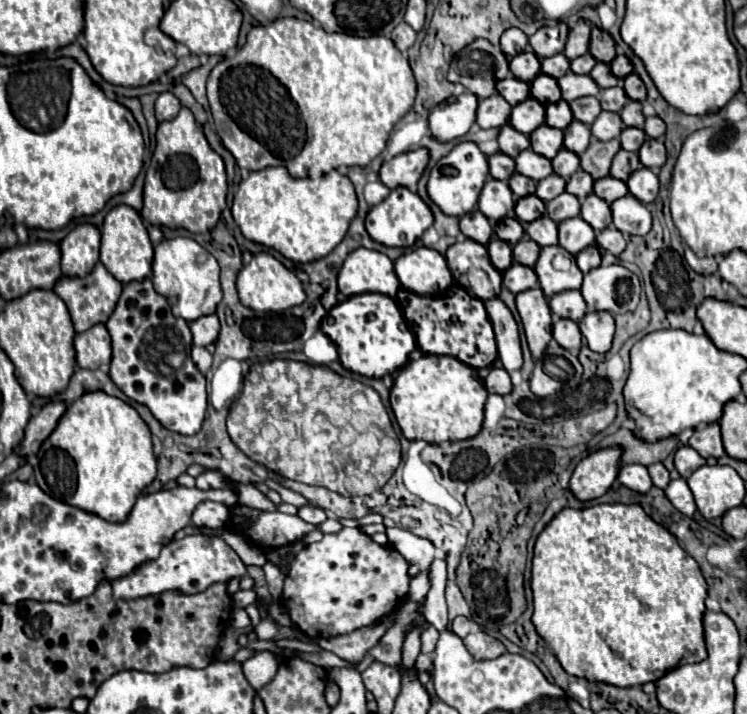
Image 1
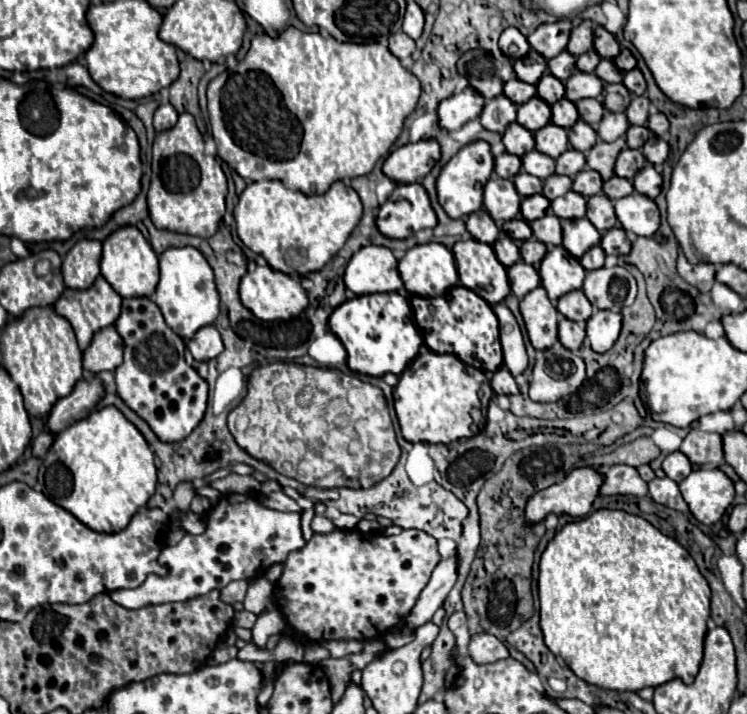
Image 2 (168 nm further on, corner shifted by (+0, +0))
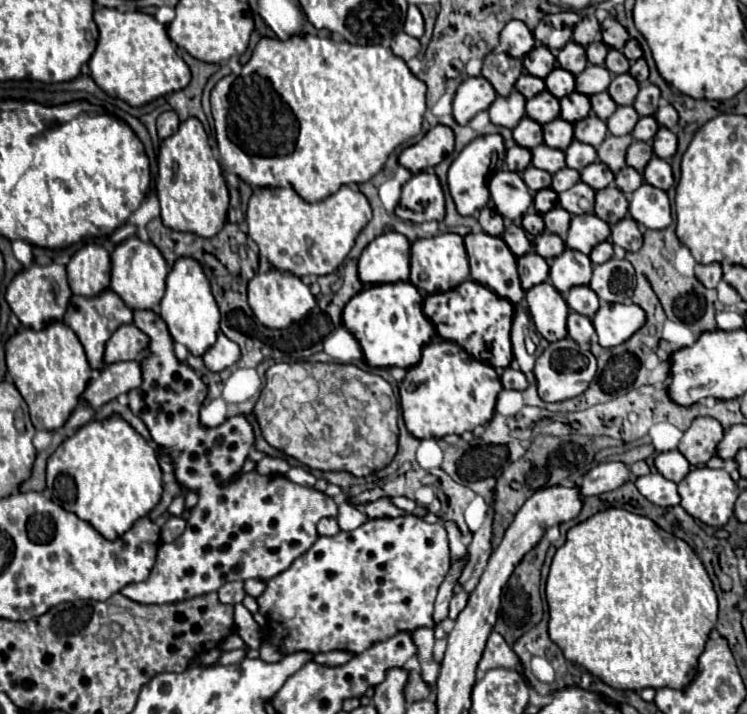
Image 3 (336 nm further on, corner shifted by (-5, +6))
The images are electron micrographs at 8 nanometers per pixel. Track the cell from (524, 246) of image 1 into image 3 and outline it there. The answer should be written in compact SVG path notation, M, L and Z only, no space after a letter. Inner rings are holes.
M543 232L543 234L539 234L539 238L535 238L535 250L537 250L539 256L549 260L549 258L555 258L555 256L563 254L565 242L557 234Z

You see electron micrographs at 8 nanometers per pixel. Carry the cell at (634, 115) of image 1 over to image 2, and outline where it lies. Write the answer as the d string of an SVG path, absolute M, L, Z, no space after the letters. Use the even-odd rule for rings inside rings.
M642 94L642 96L632 96L630 106L628 106L628 110L626 110L628 122L634 124L634 126L644 126L646 120L648 120L648 106L650 106L650 100L648 100L646 94Z

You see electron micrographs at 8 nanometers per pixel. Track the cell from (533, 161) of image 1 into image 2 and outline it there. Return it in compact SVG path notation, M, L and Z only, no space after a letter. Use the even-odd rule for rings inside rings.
M532 150L526 156L522 156L522 168L528 174L540 178L540 180L546 180L548 176L554 174L554 164L556 162L550 156L546 156L546 154L538 152L538 150Z

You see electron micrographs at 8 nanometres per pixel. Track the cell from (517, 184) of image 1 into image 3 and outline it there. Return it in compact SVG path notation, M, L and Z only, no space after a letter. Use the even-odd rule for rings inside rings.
M529 166L529 168L523 172L523 182L529 186L529 190L539 192L539 190L551 186L551 174L545 172L545 170L539 170L539 168L535 168L535 166Z

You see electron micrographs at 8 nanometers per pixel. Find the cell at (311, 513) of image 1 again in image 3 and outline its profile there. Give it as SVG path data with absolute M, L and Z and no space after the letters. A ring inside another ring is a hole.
M323 518L323 520L317 524L317 532L319 532L319 536L335 536L335 534L339 532L337 520L335 520L335 518Z

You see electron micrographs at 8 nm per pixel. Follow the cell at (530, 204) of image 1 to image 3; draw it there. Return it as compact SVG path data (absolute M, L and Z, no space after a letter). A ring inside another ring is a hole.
M545 188L545 190L539 190L539 194L535 194L535 208L539 214L545 214L549 212L551 208L557 206L557 192L551 190L551 188Z

